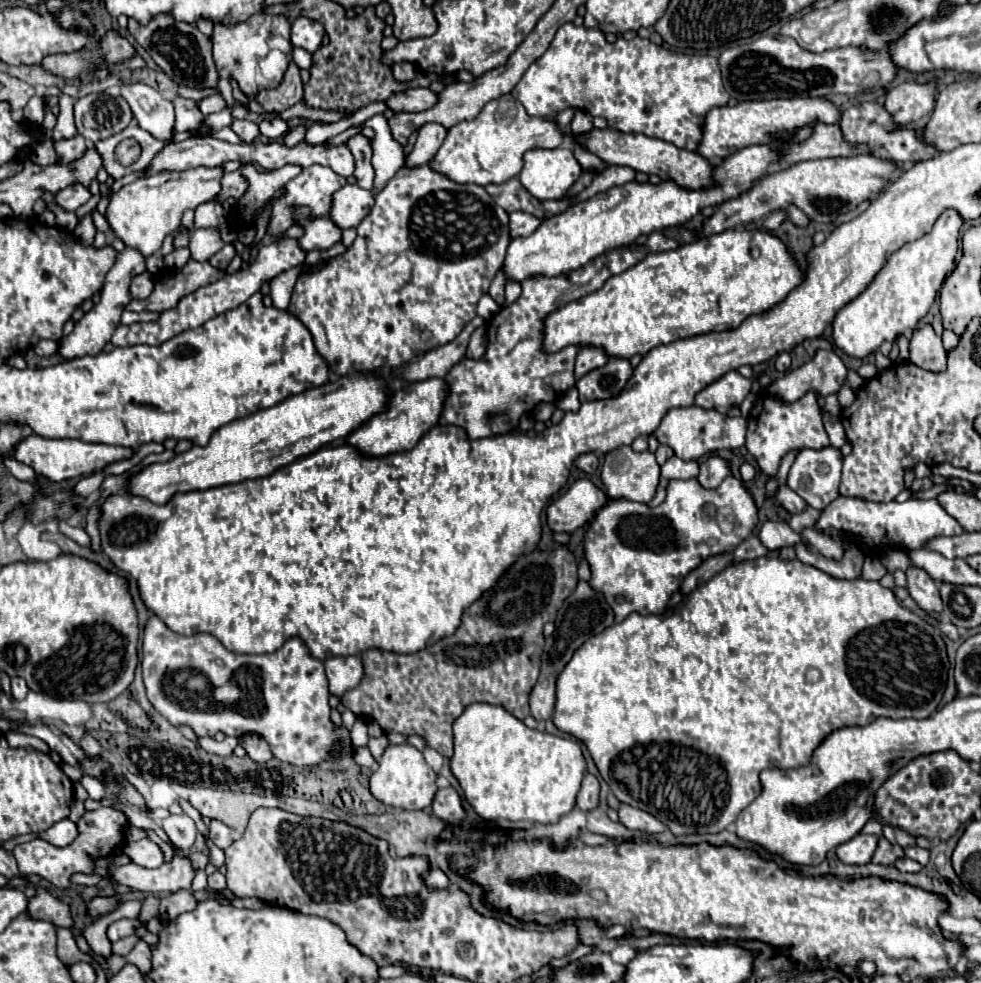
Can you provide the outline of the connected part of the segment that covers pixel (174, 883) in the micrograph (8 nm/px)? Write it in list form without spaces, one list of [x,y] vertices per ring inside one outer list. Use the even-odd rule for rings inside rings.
[[[170,842],[170,848],[174,850],[174,856],[168,864],[162,864],[156,870],[128,864],[128,866],[116,868],[112,872],[112,878],[116,878],[116,882],[122,882],[122,884],[126,884],[134,890],[146,892],[146,894],[168,894],[168,892],[176,892],[180,888],[190,888],[196,870],[192,868],[192,862],[188,856],[176,854],[180,850],[178,846],[174,846]]]

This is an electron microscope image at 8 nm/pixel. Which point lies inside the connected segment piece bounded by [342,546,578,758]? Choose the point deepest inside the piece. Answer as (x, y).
(491, 658)

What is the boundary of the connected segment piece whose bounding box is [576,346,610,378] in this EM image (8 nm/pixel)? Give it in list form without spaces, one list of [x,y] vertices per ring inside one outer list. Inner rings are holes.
[[[586,346],[586,350],[578,352],[576,358],[576,378],[584,376],[586,372],[604,366],[610,360],[608,354],[602,354],[602,350],[590,350],[590,346]]]

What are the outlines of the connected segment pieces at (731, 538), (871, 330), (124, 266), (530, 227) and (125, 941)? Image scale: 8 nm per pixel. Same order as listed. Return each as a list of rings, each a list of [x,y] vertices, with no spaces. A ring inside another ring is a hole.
[[[728,476],[718,488],[706,490],[696,478],[692,480],[670,480],[666,486],[666,500],[650,508],[648,504],[638,504],[630,500],[608,500],[596,516],[588,522],[584,534],[584,558],[590,566],[592,578],[590,588],[598,590],[610,602],[614,610],[614,620],[622,622],[630,612],[638,614],[664,614],[668,600],[680,588],[682,580],[690,570],[694,570],[702,560],[726,550],[734,550],[744,538],[752,534],[756,526],[756,506],[748,490],[734,476]],[[624,596],[624,604],[618,604],[614,598]]]
[[[946,210],[928,234],[896,250],[866,290],[836,312],[832,322],[834,346],[844,354],[862,360],[874,354],[882,342],[896,342],[906,330],[914,330],[936,300],[944,278],[954,270],[962,224],[956,210]]]
[[[124,248],[118,258],[116,264],[112,266],[112,270],[106,274],[106,284],[102,288],[102,296],[100,296],[100,304],[94,306],[88,314],[84,314],[84,318],[74,326],[74,332],[70,336],[64,336],[58,342],[58,354],[64,358],[78,358],[78,356],[94,356],[98,354],[106,342],[110,342],[114,330],[120,326],[120,316],[124,312],[124,308],[130,304],[130,278],[134,278],[134,274],[144,274],[146,272],[146,258],[142,252],[134,250],[134,248]]]
[[[514,212],[510,214],[510,236],[530,236],[536,228],[540,226],[540,220],[534,218],[532,214],[522,214],[522,212]]]
[[[135,935],[118,940],[112,944],[112,954],[118,954],[118,956],[126,956],[132,946],[134,946],[140,939]]]

